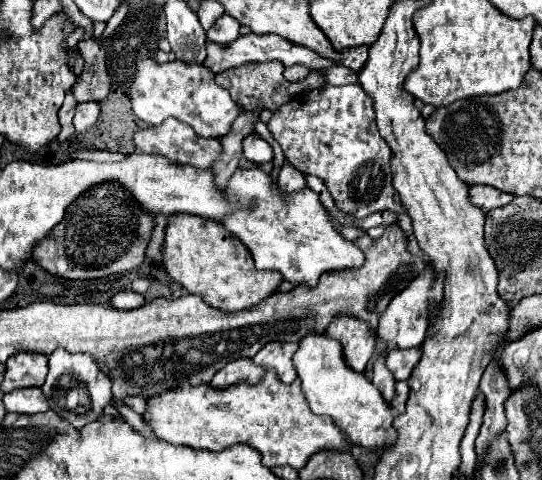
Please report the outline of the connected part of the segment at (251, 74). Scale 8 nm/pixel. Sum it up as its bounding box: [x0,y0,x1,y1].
[215,61,325,111]

